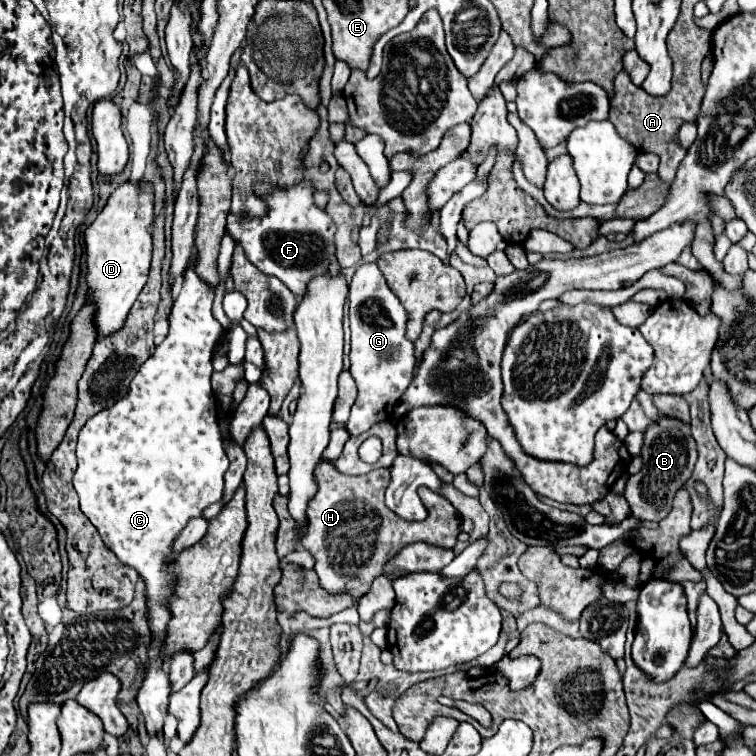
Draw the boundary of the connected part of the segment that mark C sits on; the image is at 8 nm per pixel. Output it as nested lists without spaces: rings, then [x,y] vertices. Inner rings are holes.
[[[189,266],[183,278],[183,288],[169,314],[171,328],[167,338],[139,368],[135,380],[131,382],[129,394],[105,412],[95,414],[79,432],[77,442],[79,466],[73,476],[73,486],[81,502],[81,512],[95,524],[105,546],[113,550],[123,564],[129,564],[139,572],[139,576],[145,580],[147,596],[151,598],[149,626],[153,632],[155,648],[151,650],[147,678],[137,694],[137,704],[141,708],[149,736],[157,736],[163,730],[169,704],[169,660],[163,658],[161,650],[169,622],[169,608],[165,606],[165,602],[175,590],[175,574],[173,564],[165,564],[165,558],[171,554],[171,544],[175,536],[187,526],[187,522],[193,516],[201,516],[203,508],[207,508],[209,504],[221,500],[223,476],[229,468],[229,460],[225,456],[219,434],[217,400],[211,390],[211,360],[215,346],[223,336],[221,324],[211,314],[213,298],[213,288],[195,274],[193,266]]]

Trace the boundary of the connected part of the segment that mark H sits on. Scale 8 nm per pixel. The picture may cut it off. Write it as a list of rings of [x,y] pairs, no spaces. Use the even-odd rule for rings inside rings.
[[[331,462],[317,464],[317,496],[309,502],[309,530],[301,538],[301,546],[315,558],[319,584],[329,594],[347,592],[359,600],[369,592],[373,580],[385,572],[385,564],[407,544],[429,542],[441,548],[455,546],[461,532],[461,514],[437,492],[419,488],[427,518],[423,522],[407,522],[383,502],[389,478],[389,468],[371,470],[363,476],[347,476],[339,474]]]

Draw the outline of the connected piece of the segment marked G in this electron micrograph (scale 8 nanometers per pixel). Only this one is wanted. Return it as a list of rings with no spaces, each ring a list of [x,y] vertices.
[[[377,264],[357,268],[349,286],[349,318],[351,318],[351,376],[357,382],[359,396],[351,408],[347,430],[351,436],[367,432],[373,424],[387,420],[393,406],[407,390],[415,370],[415,346],[405,338],[407,312],[389,290]]]

